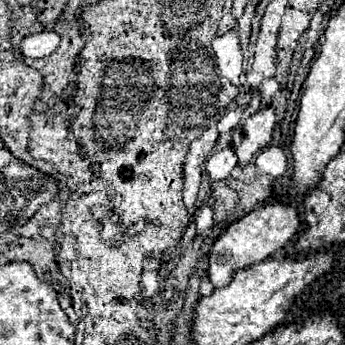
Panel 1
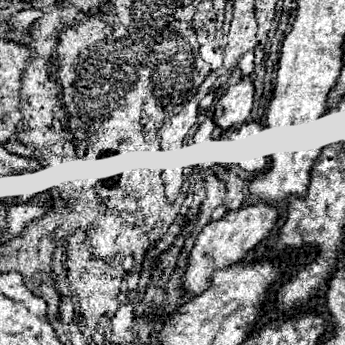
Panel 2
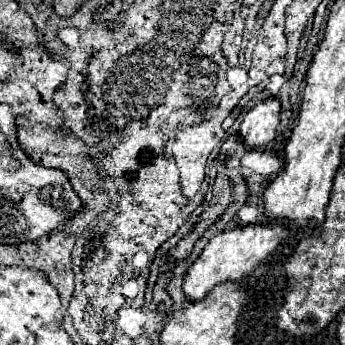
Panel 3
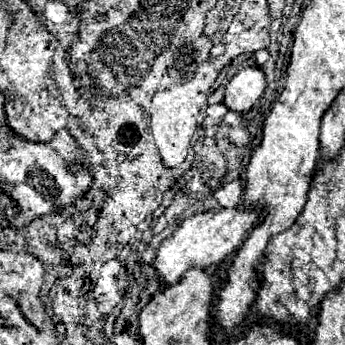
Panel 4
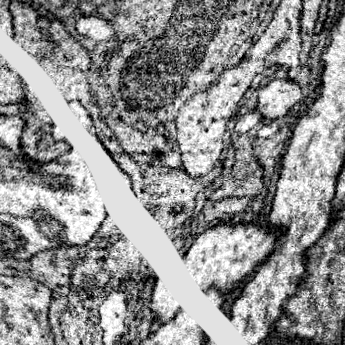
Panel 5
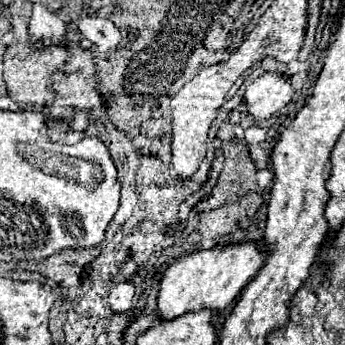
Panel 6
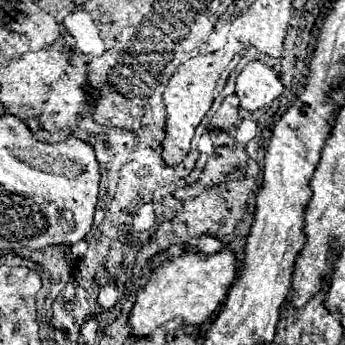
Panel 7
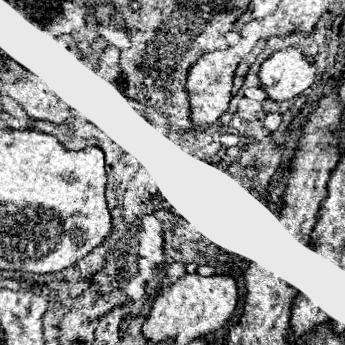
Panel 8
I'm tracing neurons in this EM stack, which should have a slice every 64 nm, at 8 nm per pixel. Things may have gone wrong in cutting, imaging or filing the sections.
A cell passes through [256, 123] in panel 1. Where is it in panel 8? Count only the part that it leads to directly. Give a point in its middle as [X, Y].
[287, 76]

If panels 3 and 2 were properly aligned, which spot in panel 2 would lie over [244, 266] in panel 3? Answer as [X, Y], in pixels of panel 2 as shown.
[230, 257]

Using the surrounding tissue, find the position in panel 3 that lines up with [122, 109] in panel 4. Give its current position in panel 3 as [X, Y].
[141, 130]

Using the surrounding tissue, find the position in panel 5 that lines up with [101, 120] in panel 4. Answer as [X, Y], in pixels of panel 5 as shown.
[128, 141]

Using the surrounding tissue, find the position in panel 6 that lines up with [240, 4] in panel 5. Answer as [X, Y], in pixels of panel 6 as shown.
[225, 13]

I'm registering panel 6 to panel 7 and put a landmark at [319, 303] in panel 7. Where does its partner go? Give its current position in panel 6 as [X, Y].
[336, 295]

